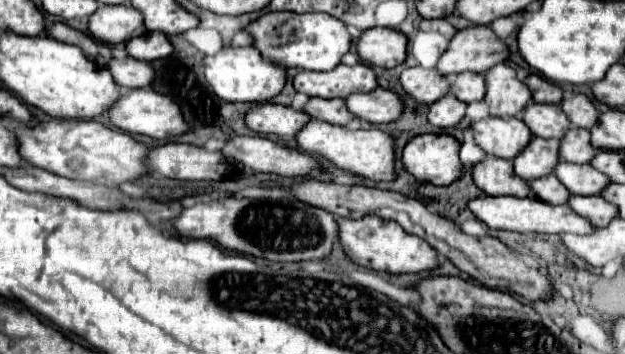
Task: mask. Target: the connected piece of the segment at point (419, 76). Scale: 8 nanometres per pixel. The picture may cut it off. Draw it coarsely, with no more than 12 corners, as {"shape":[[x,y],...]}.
{"shape":[[435,68],[403,70],[401,86],[415,102],[433,104],[449,92]]}

